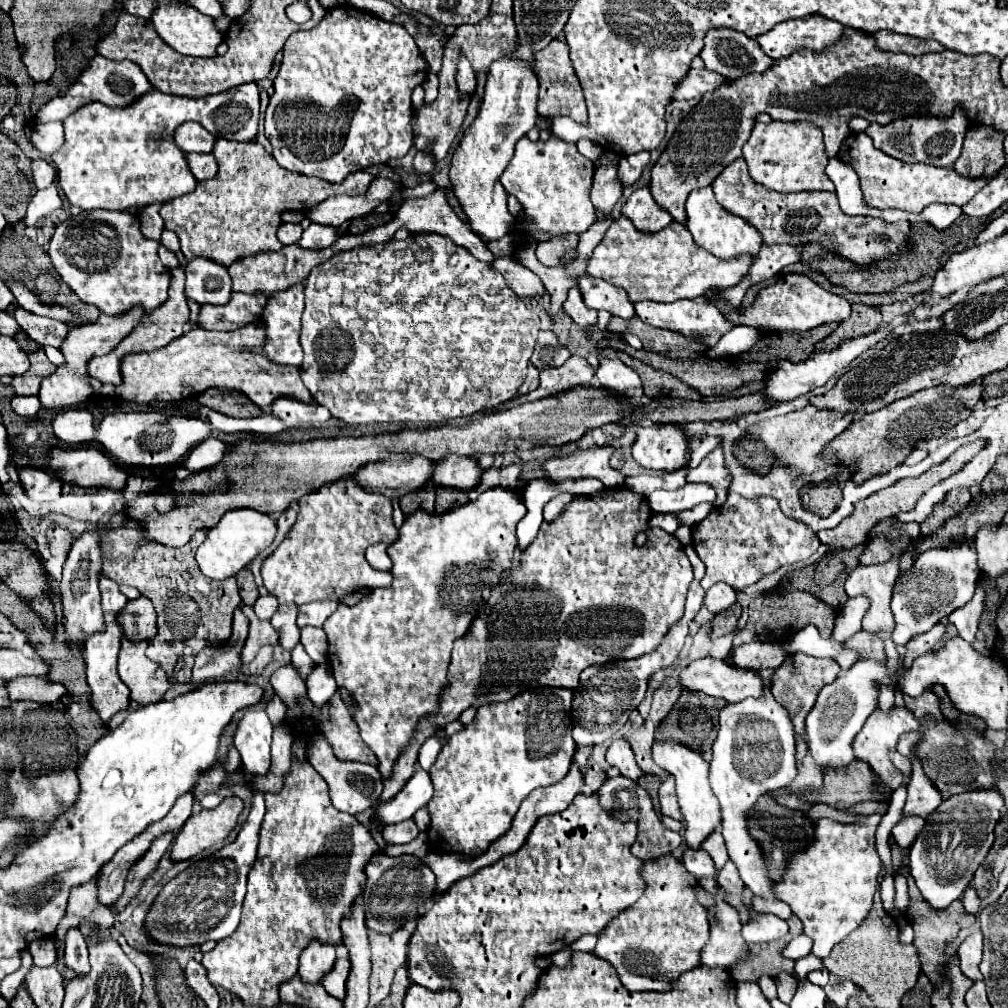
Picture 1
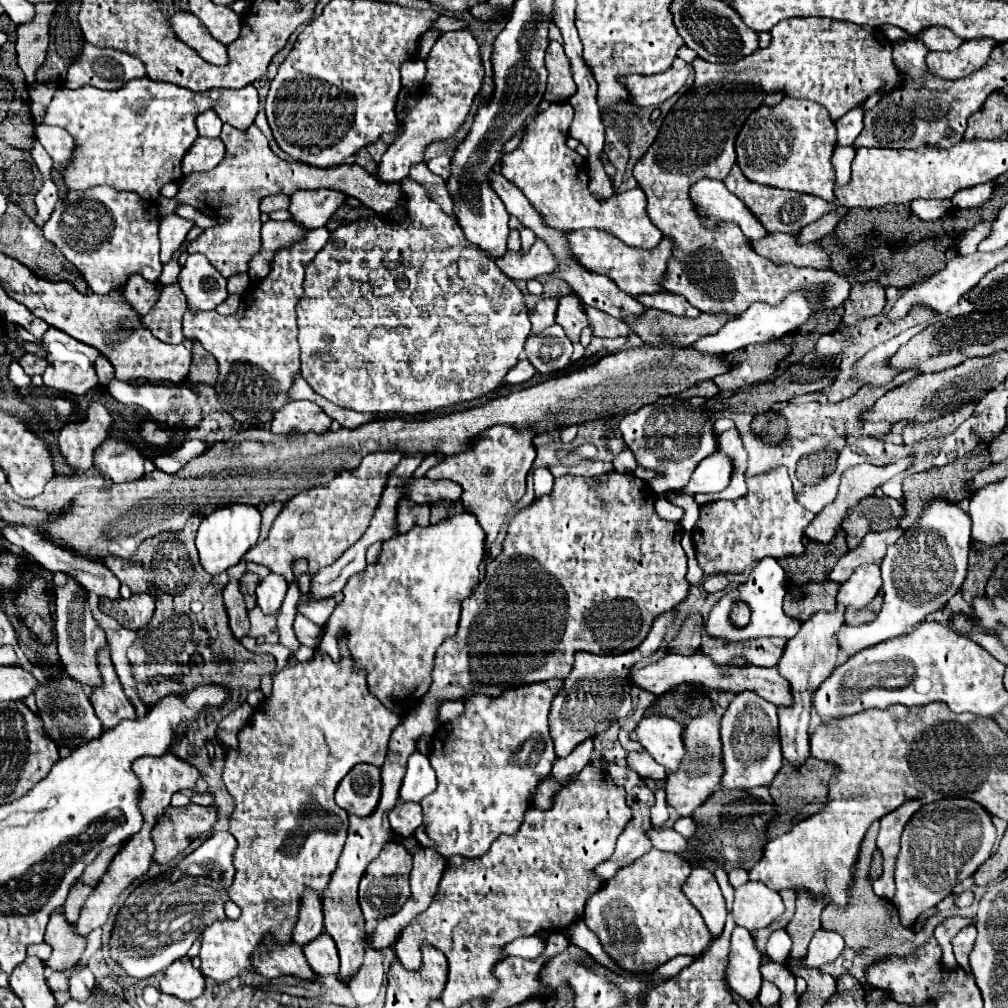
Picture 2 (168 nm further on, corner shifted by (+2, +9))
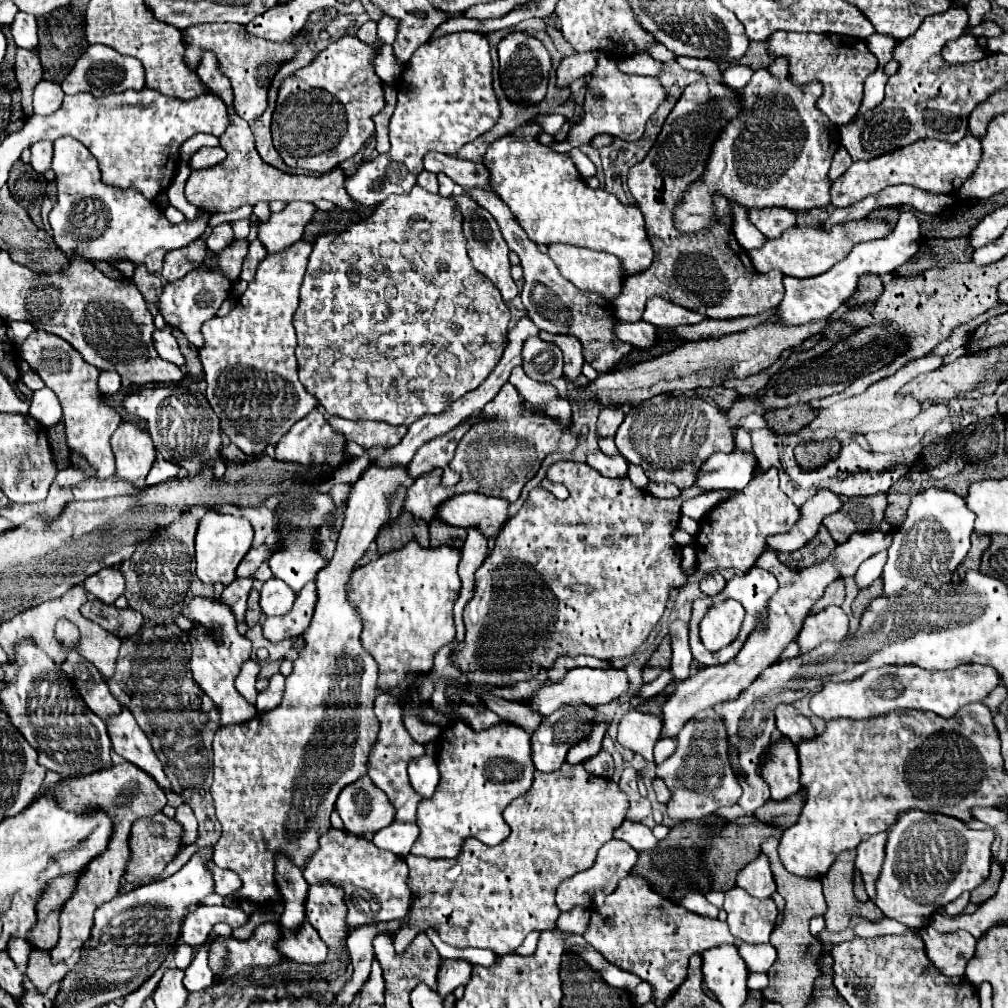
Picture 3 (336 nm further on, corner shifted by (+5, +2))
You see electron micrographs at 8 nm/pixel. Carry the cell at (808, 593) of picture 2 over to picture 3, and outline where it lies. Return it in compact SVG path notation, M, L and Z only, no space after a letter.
M838 579L834 583L830 583L824 591L824 595L814 603L812 607L812 613L820 613L822 609L826 609L828 605L842 605L844 603L844 597L846 597L846 591L844 591L844 581Z

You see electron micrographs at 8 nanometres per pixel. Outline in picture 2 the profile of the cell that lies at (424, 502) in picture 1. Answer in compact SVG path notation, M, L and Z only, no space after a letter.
M403 498L397 506L397 524L399 532L405 532L415 524L429 526L429 504L417 504L409 498Z

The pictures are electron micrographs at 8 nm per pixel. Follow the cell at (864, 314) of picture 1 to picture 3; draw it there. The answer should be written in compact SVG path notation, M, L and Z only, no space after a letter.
M866 273L866 275L860 277L858 289L850 297L848 305L854 307L854 305L864 305L868 301L878 301L880 293L882 293L882 281L880 281L880 277L874 275L874 273Z

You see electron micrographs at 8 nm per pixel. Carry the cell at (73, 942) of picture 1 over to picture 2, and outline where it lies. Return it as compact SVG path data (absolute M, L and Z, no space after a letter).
M75 964L73 968L75 968L75 972L69 978L69 992L75 1000L85 1000L91 994L91 990L95 988L95 976L87 966Z

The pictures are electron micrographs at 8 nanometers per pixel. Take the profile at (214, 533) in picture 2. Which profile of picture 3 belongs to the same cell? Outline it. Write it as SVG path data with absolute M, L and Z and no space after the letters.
M206 511L196 533L196 575L202 583L230 585L236 579L236 567L252 547L252 525L236 515Z

